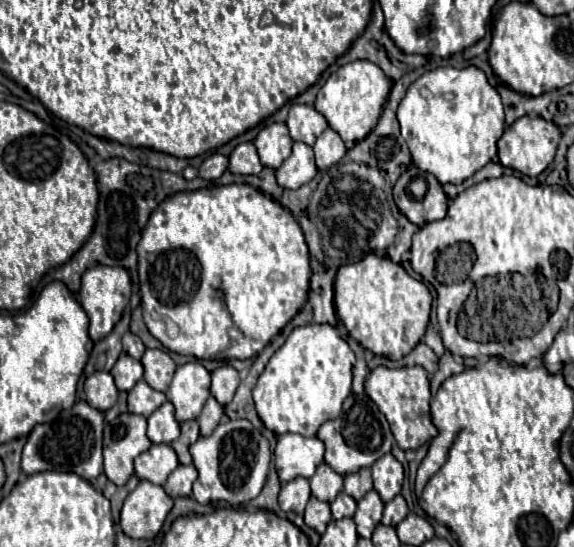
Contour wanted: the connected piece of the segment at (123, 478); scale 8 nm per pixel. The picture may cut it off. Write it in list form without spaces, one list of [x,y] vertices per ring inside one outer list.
[[[124,412],[104,428],[104,474],[114,484],[126,484],[134,474],[134,458],[152,442],[146,436],[146,418]]]

